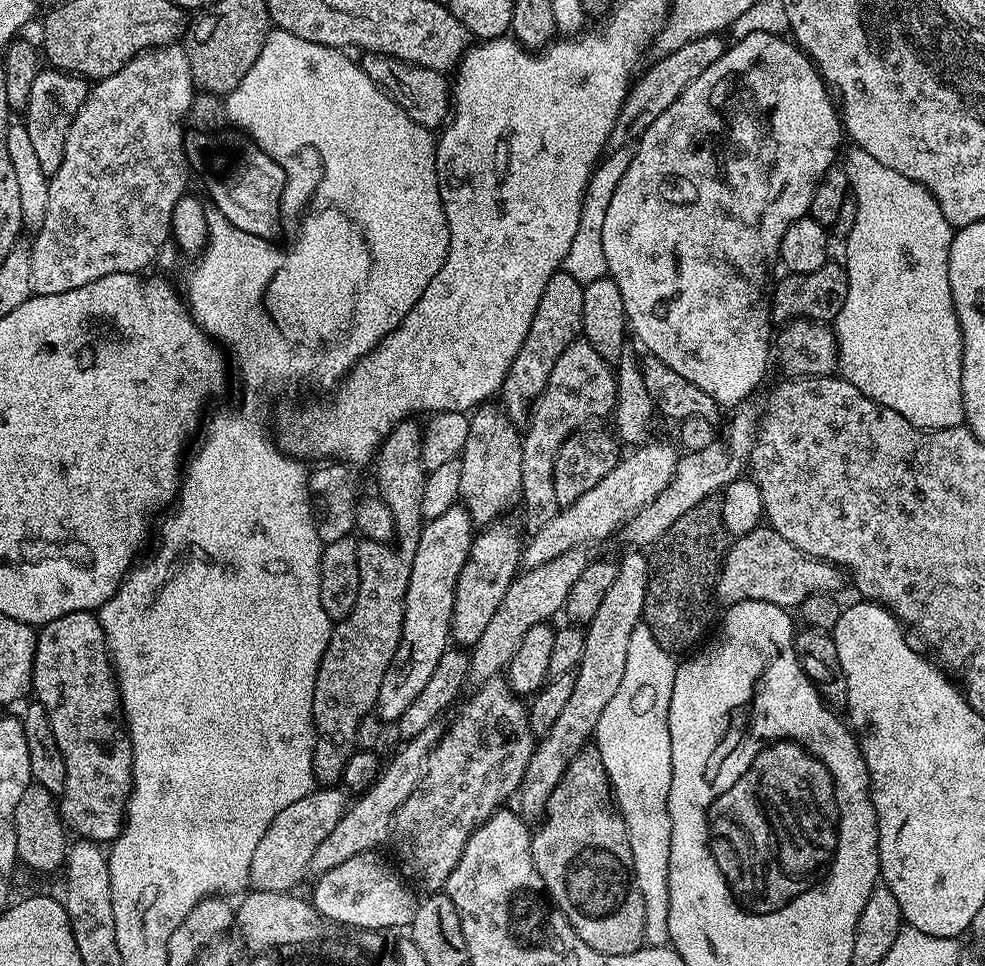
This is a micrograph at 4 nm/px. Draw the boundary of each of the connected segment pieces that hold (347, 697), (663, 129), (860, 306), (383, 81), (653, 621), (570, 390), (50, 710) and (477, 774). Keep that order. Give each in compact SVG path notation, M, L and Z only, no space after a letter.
M409 418L392 427L391 434L382 441L374 457L374 464L377 464L375 491L393 516L396 548L391 548L391 543L378 540L361 539L357 543L358 602L354 602L354 610L351 614L333 627L332 637L324 646L324 657L321 658L318 666L312 707L312 724L316 728L316 744L312 748L312 769L316 775L316 784L320 786L336 786L343 781L346 762L358 751L356 743L358 726L362 718L375 709L378 690L382 687L382 678L386 678L386 670L392 665L392 659L400 645L404 599L408 589L412 559L416 553L416 543L422 527L420 503L426 475L424 433L421 425L416 425L414 421L415 419Z
M756 33L756 34L750 34L750 36L749 36L749 37L742 37L742 38L740 38L740 39L737 39L737 40L736 40L736 41L735 41L735 43L733 43L733 44L732 44L732 45L731 45L731 46L728 46L728 47L727 47L727 48L726 48L726 50L725 50L725 52L724 52L724 53L723 53L723 54L722 54L722 56L721 56L721 57L720 57L720 59L718 59L718 61L716 61L716 62L714 62L714 64L713 64L713 65L712 65L712 66L710 66L710 68L709 68L709 69L708 69L708 70L705 70L705 71L703 71L703 73L702 73L702 74L698 74L698 78L696 78L696 79L694 79L694 82L690 82L690 84L689 84L689 85L688 85L688 86L686 86L686 90L684 90L684 91L683 91L683 92L682 92L682 93L681 93L681 96L680 96L680 97L678 97L678 98L677 98L677 100L676 100L676 101L675 101L675 102L674 102L674 103L673 103L673 104L672 104L672 105L670 105L670 107L669 107L669 108L668 108L668 109L667 109L667 110L666 110L666 111L665 111L665 112L664 112L664 113L662 113L662 115L660 115L660 117L659 117L659 118L658 118L658 119L657 119L657 120L656 120L656 121L654 121L654 122L653 122L653 124L652 124L652 125L650 125L650 126L648 126L648 127L645 127L645 128L644 128L644 129L643 129L643 132L642 132L642 135L641 135L641 136L640 136L640 137L639 137L639 140L638 140L638 143L637 143L637 144L636 144L636 145L635 145L635 149L636 149L636 153L635 153L635 154L634 154L634 158L633 158L633 159L632 159L632 161L631 161L631 162L630 162L630 170L626 170L626 174L622 174L622 182L618 182L618 190L614 190L614 198L610 198L610 207L608 207L608 209L606 209L606 223L605 223L605 224L603 224L603 225L602 225L602 250L606 250L606 266L607 266L607 267L608 267L608 275L609 275L609 276L611 276L611 277L612 277L612 280L613 280L613 281L614 281L614 282L618 282L618 290L622 290L622 302L623 302L623 303L624 303L624 313L626 313L626 315L628 315L628 322L629 322L629 325L630 325L630 328L631 328L631 331L632 331L632 332L633 332L633 333L634 333L634 336L635 336L635 332L636 332L636 336L637 336L637 338L638 338L638 339L640 339L640 340L641 340L641 342L642 342L642 343L644 343L644 344L645 344L645 346L646 346L646 347L648 347L648 349L647 349L647 351L648 351L648 352L649 352L649 353L651 353L651 355L653 355L653 356L656 356L656 357L657 357L657 358L659 358L659 359L660 359L660 360L661 360L661 361L662 361L662 362L666 362L666 366L670 366L670 370L674 370L674 371L675 371L675 372L677 372L677 373L678 373L678 374L682 374L682 378L686 378L686 382L694 382L694 386L698 386L698 390L706 390L706 394L710 394L710 398L714 398L714 399L715 399L715 400L716 400L716 403L717 403L717 404L719 404L719 405L721 405L721 406L727 406L727 404L732 404L732 405L731 405L731 406L736 406L736 405L739 405L739 404L740 404L740 403L741 403L741 400L742 400L742 398L748 398L748 395L750 395L750 394L751 394L751 392L752 392L752 391L754 391L754 390L755 390L755 388L756 388L756 387L758 387L758 386L759 386L759 384L760 384L760 383L762 383L762 382L763 382L763 380L764 380L764 375L766 375L766 374L767 374L767 372L768 372L768 352L769 352L769 356L770 356L770 353L771 353L771 352L772 352L772 351L773 351L773 348L774 348L774 344L773 344L773 341L772 341L772 339L773 339L773 336L774 336L774 328L773 328L773 325L772 325L772 324L771 324L771 323L769 323L769 320L770 320L770 304L769 304L769 301L768 301L768 300L767 300L767 299L766 299L766 288L765 288L765 292L764 292L764 279L766 279L766 278L767 278L767 276L768 276L768 259L770 259L770 258L771 258L771 256L772 256L772 259L773 259L773 257L775 257L775 256L776 256L776 255L777 255L777 253L779 253L779 250L780 250L780 243L781 243L781 242L782 242L782 234L784 234L784 233L785 233L785 232L786 232L786 230L787 230L787 229L788 229L788 228L789 228L789 227L790 227L790 226L791 226L791 225L792 225L792 224L793 224L793 223L794 223L794 221L796 221L796 220L803 220L803 219L805 219L805 217L807 217L807 216L808 216L808 215L809 215L809 210L808 210L808 207L809 207L809 206L810 206L810 202L811 202L811 201L812 201L812 195L813 195L813 194L814 194L814 190L815 190L815 189L816 189L816 181L817 181L817 180L820 180L820 179L822 179L822 178L823 178L823 176L824 176L824 172L825 172L825 170L827 170L827 168L830 168L830 167L833 167L833 164L834 164L834 161L835 161L835 160L832 160L832 159L834 159L834 158L835 158L835 156L836 156L836 147L838 147L838 146L839 146L839 144L840 144L840 136L841 136L841 140L842 140L842 120L841 120L841 117L840 117L840 116L839 116L839 115L838 115L838 108L837 108L837 105L836 105L836 104L835 104L835 103L834 103L834 100L833 100L833 104L834 104L834 105L832 105L832 100L831 100L831 98L830 98L830 97L828 97L828 92L829 92L829 93L830 93L830 88L829 88L829 85L827 85L827 84L825 84L825 83L824 83L824 77L823 77L823 76L821 76L821 75L820 75L820 73L819 73L819 72L817 72L817 71L816 71L816 65L815 65L815 64L813 64L813 63L812 63L812 61L811 61L811 60L809 60L809 59L808 59L808 57L807 57L807 56L805 56L805 55L804 55L804 53L803 53L803 51L801 51L801 49L800 49L800 48L799 48L799 47L797 47L797 45L796 45L796 44L795 44L795 43L793 43L793 41L792 41L792 40L791 40L791 39L788 39L788 38L785 38L785 37L784 37L784 36L783 36L783 35L776 35L776 34L774 34L774 33Z
M852 146L849 147L848 157L842 160L842 167L848 175L848 187L851 195L856 197L858 218L854 222L854 230L846 238L848 244L848 293L842 310L834 321L836 334L836 347L838 349L838 372L845 380L849 380L854 387L862 390L874 402L902 414L915 428L931 430L934 428L958 428L965 423L964 403L962 402L962 354L964 353L964 339L960 333L960 323L956 317L956 307L952 301L950 278L948 277L948 259L954 229L942 214L940 204L932 197L928 189L918 182L898 174L898 170L890 170L878 162L878 158L870 158L866 150Z
M364 54L359 57L358 66L390 97L398 107L404 111L414 122L420 124L421 129L435 130L443 129L450 116L450 80L443 72L435 72L429 68L423 68L417 64L404 64L401 60L394 59L393 56L378 56L375 54Z
M719 495L707 496L698 506L686 510L686 514L656 541L650 552L642 620L658 646L673 654L687 653L692 650L687 648L694 647L703 638L708 628L708 603L713 603L716 579L720 577L720 567L729 547L730 537L722 522Z
M583 338L572 341L566 350L554 362L554 370L550 370L550 378L542 390L540 399L536 401L536 407L532 409L530 423L522 436L522 486L520 487L520 499L524 516L522 524L529 533L534 533L558 513L556 495L554 494L554 462L561 446L577 432L587 429L591 420L596 420L599 416L613 415L616 406L616 374L613 365L590 346L590 342Z
M71 612L62 618L54 618L54 622L43 625L39 629L36 637L36 662L32 665L31 691L40 695L37 696L39 703L43 704L46 714L50 718L50 726L54 730L54 738L58 742L58 750L64 755L64 761L66 762L66 790L58 797L60 814L64 817L65 825L73 833L76 831L75 835L77 837L85 840L93 842L117 840L124 828L128 800L132 797L132 739L128 737L128 725L124 719L124 710L120 703L120 686L116 683L116 673L108 651L108 639L100 625L99 615L92 612Z
M504 678L483 681L477 688L480 689L469 698L468 705L457 714L456 721L443 729L440 741L428 756L420 787L402 802L392 819L391 839L394 844L396 840L399 871L413 885L421 884L428 894L439 893L447 885L450 874L454 874L454 866L458 866L462 852L466 850L466 842L470 842L472 831L499 812L507 796L508 799L515 797L532 757L534 737L529 730L525 701L508 687Z

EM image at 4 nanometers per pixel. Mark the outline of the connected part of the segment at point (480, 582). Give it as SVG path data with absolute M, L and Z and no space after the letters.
M508 519L495 520L472 537L468 561L466 566L462 566L462 574L458 574L458 586L454 592L450 637L453 645L471 646L478 642L478 638L482 638L482 633L486 631L486 626L490 626L490 618L494 618L506 590L518 575L526 540L525 537L520 537L521 521Z

